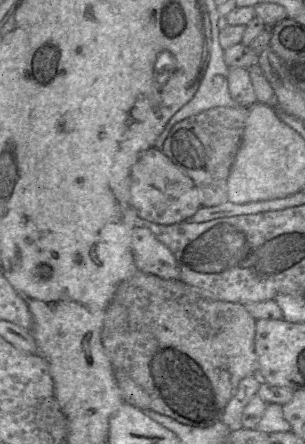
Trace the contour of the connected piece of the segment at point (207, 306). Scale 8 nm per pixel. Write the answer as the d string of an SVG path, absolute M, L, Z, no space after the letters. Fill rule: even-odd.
M138 270L133 276L124 280L115 291L103 323L102 344L112 363L115 379L124 401L142 411L152 410L180 423L205 428L222 421L225 407L233 397L239 382L246 376L258 374L258 359L254 345L255 327L256 320L241 303L211 300L181 280L163 279Z

